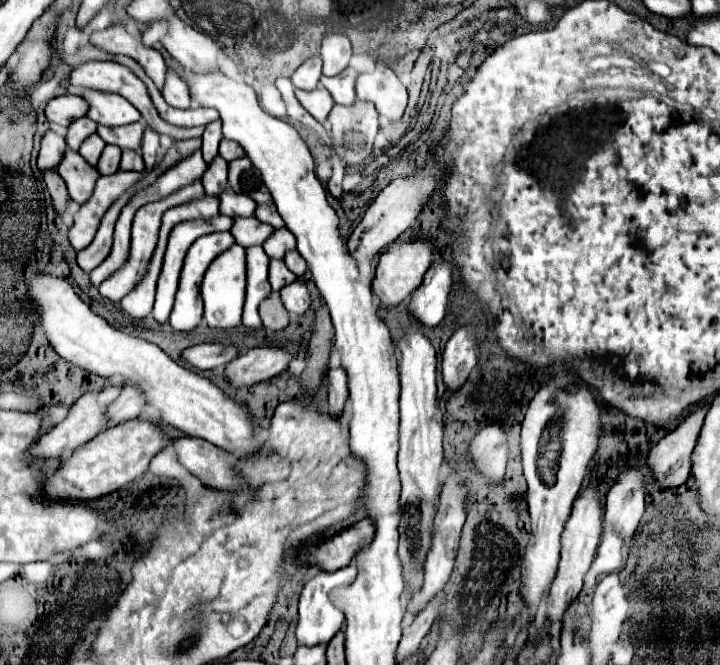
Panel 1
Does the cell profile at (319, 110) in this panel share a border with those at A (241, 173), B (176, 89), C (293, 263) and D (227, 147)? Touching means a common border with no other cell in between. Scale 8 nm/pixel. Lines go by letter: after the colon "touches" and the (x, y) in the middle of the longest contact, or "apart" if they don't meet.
A: apart
B: apart
C: apart
D: apart

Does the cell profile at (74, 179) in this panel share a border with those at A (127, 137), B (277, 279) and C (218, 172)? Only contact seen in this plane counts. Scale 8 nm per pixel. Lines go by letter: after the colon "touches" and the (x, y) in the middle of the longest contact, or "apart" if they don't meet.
A: apart
B: apart
C: apart

